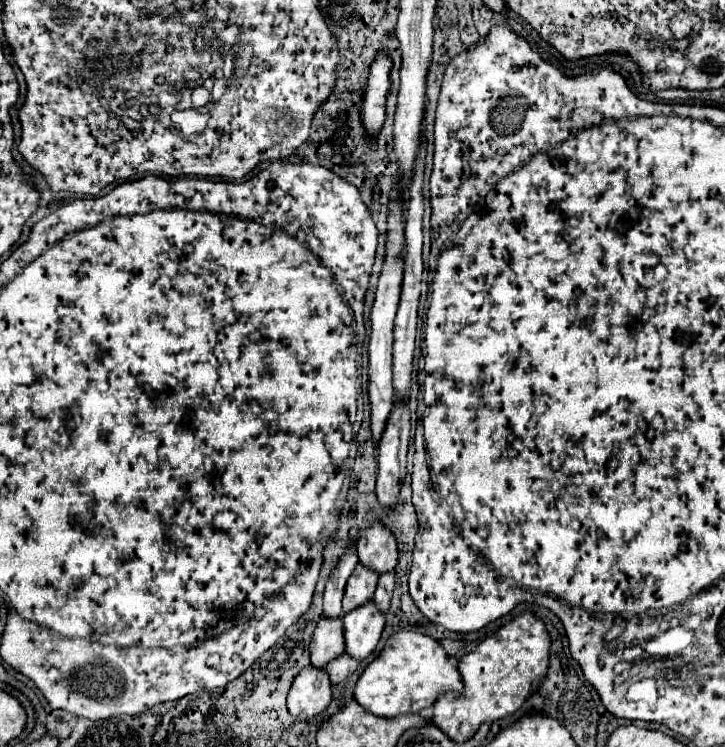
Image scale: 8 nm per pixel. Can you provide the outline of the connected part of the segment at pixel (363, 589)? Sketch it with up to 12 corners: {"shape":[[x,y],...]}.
{"shape":[[357,565],[343,595],[343,613],[371,601],[375,573]]}

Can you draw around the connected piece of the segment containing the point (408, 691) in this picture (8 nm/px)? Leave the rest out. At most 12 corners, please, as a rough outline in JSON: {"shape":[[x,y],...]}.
{"shape":[[387,639],[355,701],[393,719],[459,693],[459,669],[435,639]]}

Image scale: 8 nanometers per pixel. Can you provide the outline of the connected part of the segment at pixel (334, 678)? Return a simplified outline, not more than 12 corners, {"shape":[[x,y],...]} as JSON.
{"shape":[[347,653],[327,665],[331,685],[345,683],[345,679],[359,667]]}

